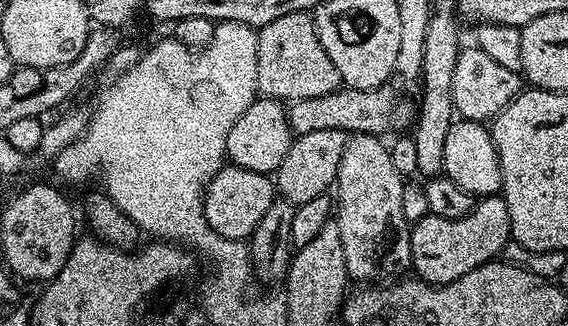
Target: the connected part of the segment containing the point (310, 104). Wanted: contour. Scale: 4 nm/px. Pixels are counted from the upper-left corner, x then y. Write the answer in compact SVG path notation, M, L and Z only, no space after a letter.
M340 87L333 93L326 93L319 98L307 98L300 101L290 102L286 106L287 122L291 128L292 134L295 137L301 135L309 135L313 131L325 131L326 129L340 129L342 133L354 135L357 133L369 133L372 135L382 134L382 129L399 129L395 131L403 131L403 129L412 124L412 114L407 114L401 106L395 102L396 94L390 88L384 87L382 89L353 89L350 87Z

